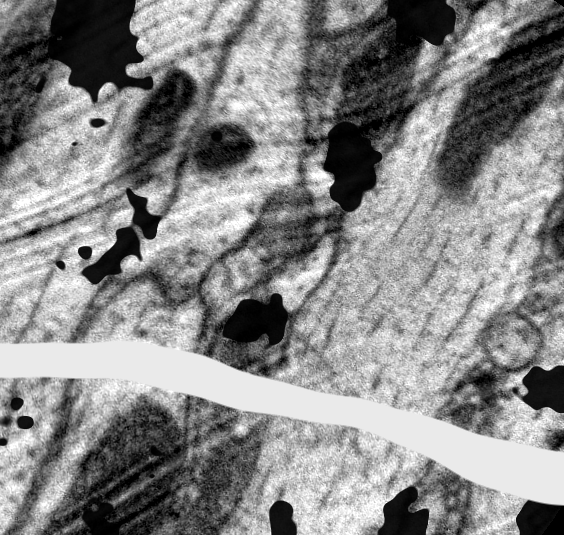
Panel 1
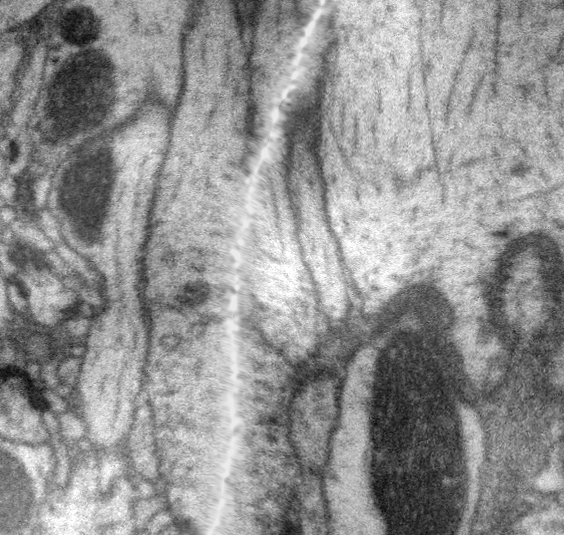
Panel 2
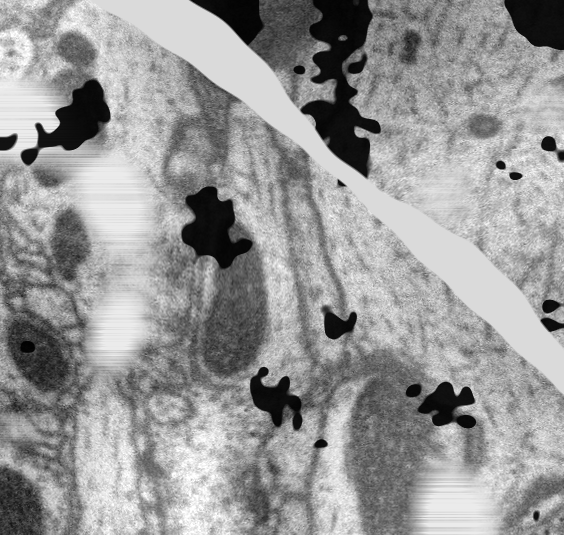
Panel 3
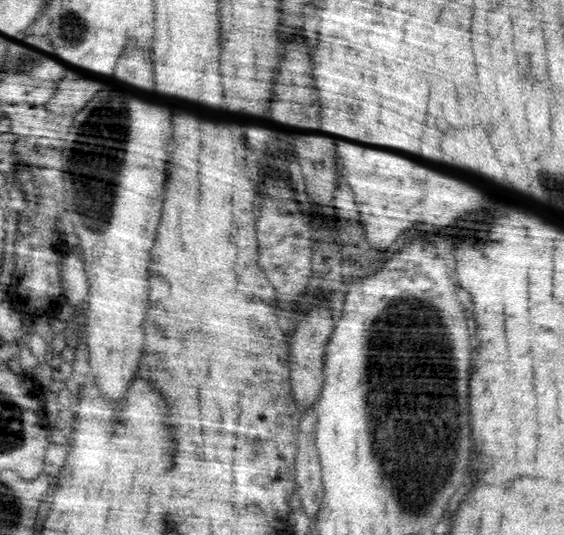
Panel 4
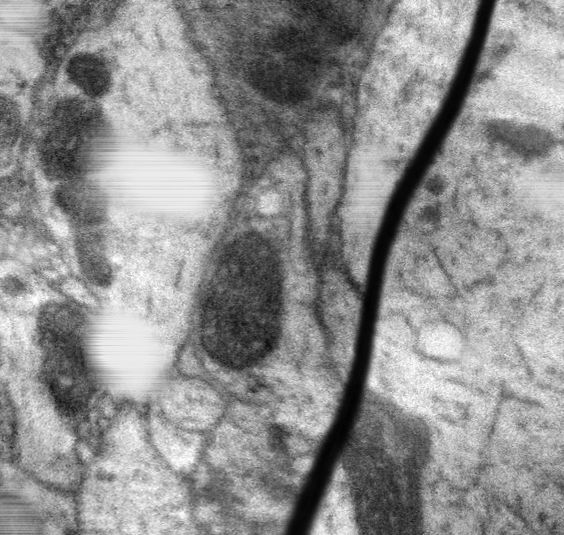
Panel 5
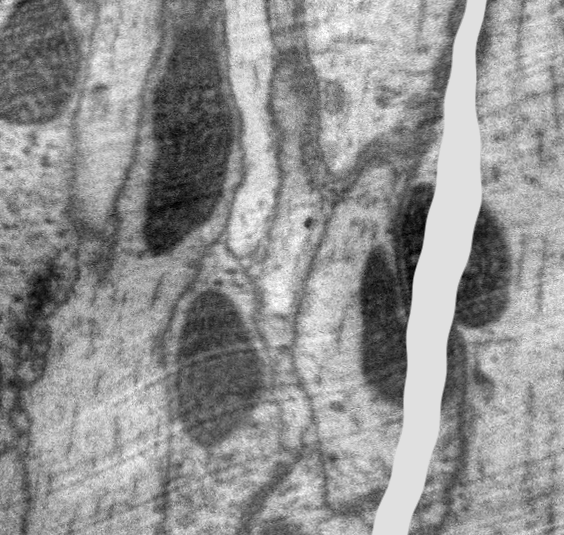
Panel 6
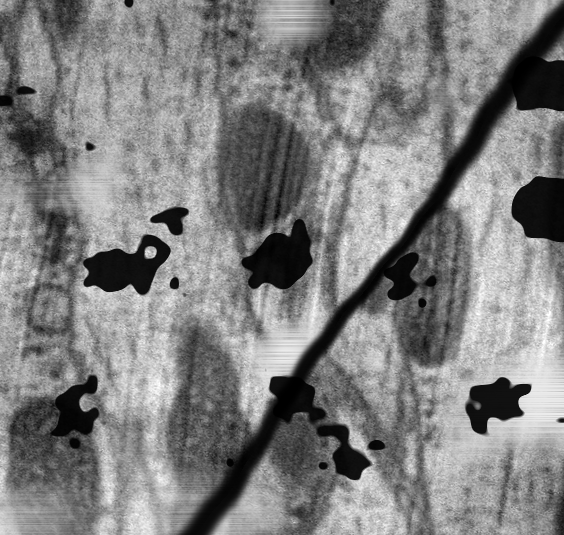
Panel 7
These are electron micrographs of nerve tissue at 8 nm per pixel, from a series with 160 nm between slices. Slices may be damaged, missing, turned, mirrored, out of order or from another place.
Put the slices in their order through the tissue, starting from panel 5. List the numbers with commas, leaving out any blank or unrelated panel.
5, 3, 2, 4, 6, 7, 1

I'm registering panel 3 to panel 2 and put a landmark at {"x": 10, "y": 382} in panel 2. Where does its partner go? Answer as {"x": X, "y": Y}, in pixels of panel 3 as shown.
{"x": 4, "y": 397}

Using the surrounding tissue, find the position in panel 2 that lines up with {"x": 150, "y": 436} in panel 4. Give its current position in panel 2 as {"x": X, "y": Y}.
{"x": 147, "y": 412}

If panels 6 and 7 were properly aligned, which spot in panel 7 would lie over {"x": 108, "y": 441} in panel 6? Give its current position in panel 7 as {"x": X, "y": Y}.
{"x": 142, "y": 88}

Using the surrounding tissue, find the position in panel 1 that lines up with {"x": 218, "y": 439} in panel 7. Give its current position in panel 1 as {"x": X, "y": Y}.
{"x": 444, "y": 181}

